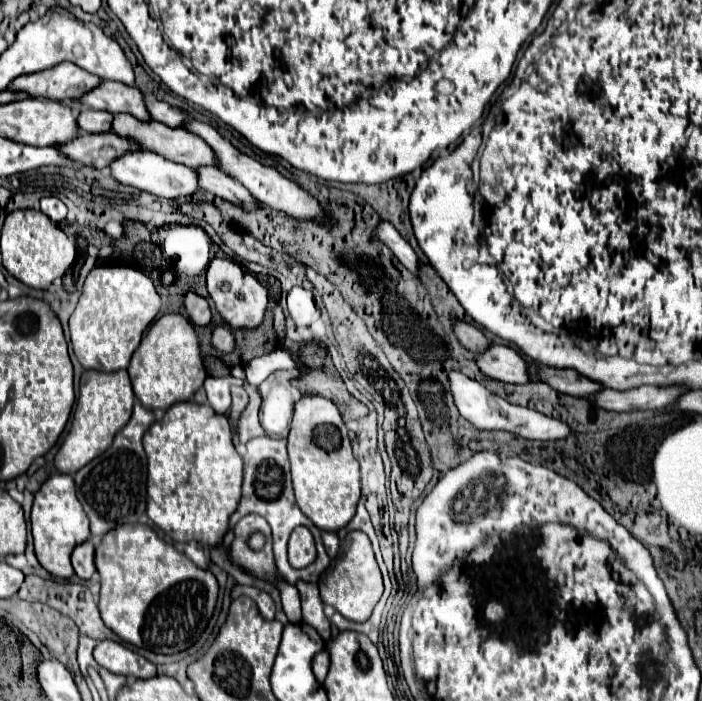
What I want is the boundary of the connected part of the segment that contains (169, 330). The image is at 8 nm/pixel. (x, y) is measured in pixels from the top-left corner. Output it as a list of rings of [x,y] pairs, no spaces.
[[[181,314],[161,316],[145,334],[127,370],[135,396],[149,410],[167,410],[177,402],[189,400],[207,378],[193,324]]]

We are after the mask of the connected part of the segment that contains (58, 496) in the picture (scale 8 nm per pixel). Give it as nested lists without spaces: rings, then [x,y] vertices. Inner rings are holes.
[[[53,474],[35,494],[31,510],[31,532],[35,538],[35,554],[41,566],[57,578],[71,578],[71,552],[89,538],[89,520],[75,494],[75,482],[67,474]]]

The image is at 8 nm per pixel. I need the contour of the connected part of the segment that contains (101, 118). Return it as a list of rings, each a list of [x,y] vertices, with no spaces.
[[[91,108],[83,110],[77,116],[79,128],[85,130],[85,132],[109,132],[111,120],[113,120],[111,112],[99,112],[99,110],[91,110]]]

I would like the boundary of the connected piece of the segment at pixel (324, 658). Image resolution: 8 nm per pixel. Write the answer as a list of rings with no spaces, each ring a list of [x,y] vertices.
[[[323,648],[323,650],[321,650],[319,654],[315,654],[315,658],[313,658],[313,672],[315,672],[317,682],[323,682],[323,680],[325,680],[327,670],[329,670],[329,650]]]

